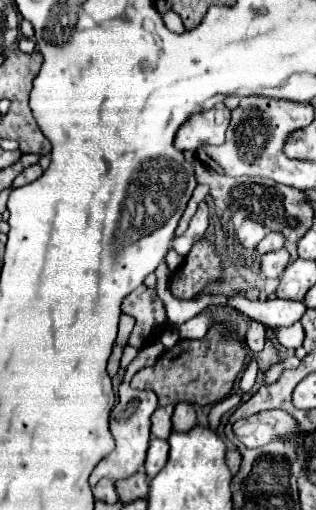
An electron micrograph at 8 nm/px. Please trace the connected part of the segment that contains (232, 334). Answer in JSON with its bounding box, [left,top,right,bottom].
[132,321,248,407]

